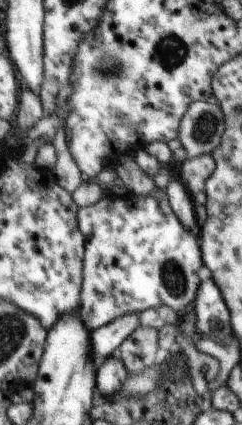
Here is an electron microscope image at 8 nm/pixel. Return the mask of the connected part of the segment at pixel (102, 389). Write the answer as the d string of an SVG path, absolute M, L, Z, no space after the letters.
M117 353L109 355L99 364L95 376L97 391L99 391L101 397L106 400L113 397L123 387L127 375L128 371L125 369L121 357Z

